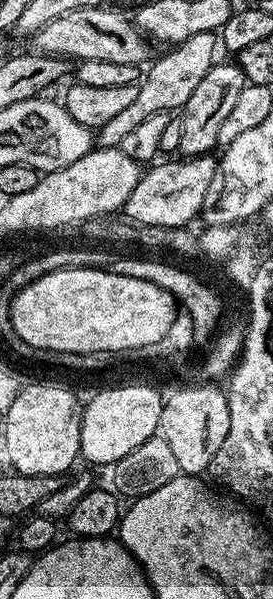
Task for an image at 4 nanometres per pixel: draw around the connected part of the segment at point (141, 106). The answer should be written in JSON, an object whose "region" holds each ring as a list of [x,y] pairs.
{"region":[[[201,32],[197,36],[189,36],[189,40],[180,42],[174,48],[168,49],[171,51],[161,55],[155,63],[152,61],[146,67],[148,70],[145,70],[141,81],[138,83],[137,100],[133,100],[129,104],[129,108],[125,108],[119,115],[113,116],[113,120],[109,120],[109,124],[98,127],[98,145],[103,148],[117,148],[121,144],[121,140],[125,140],[125,135],[135,131],[137,124],[149,120],[149,116],[157,116],[157,112],[182,111],[184,104],[189,100],[189,96],[193,96],[197,84],[201,84],[205,72],[209,72],[209,68],[216,65],[215,46],[217,50],[216,35]]]}

